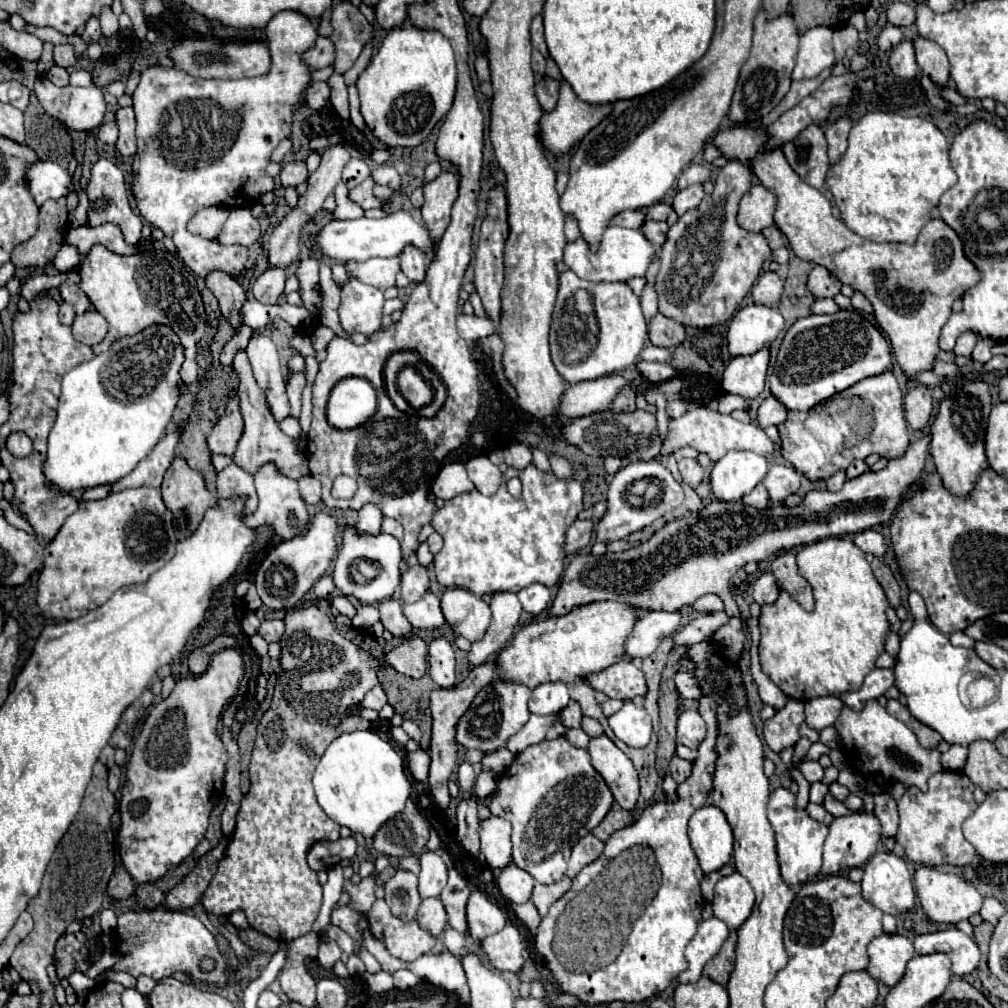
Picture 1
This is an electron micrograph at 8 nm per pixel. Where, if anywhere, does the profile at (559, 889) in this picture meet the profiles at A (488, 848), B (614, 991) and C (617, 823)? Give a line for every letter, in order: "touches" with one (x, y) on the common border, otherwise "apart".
A: apart
B: touches (558, 898)
C: apart

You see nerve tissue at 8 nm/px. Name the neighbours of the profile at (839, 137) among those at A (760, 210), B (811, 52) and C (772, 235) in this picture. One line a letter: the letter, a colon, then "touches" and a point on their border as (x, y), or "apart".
A: apart
B: apart
C: apart

